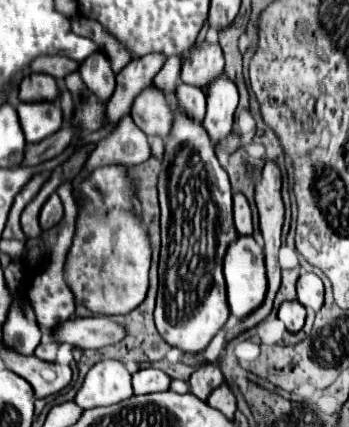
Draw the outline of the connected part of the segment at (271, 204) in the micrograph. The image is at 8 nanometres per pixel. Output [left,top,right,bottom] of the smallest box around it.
[228,161,285,339]

